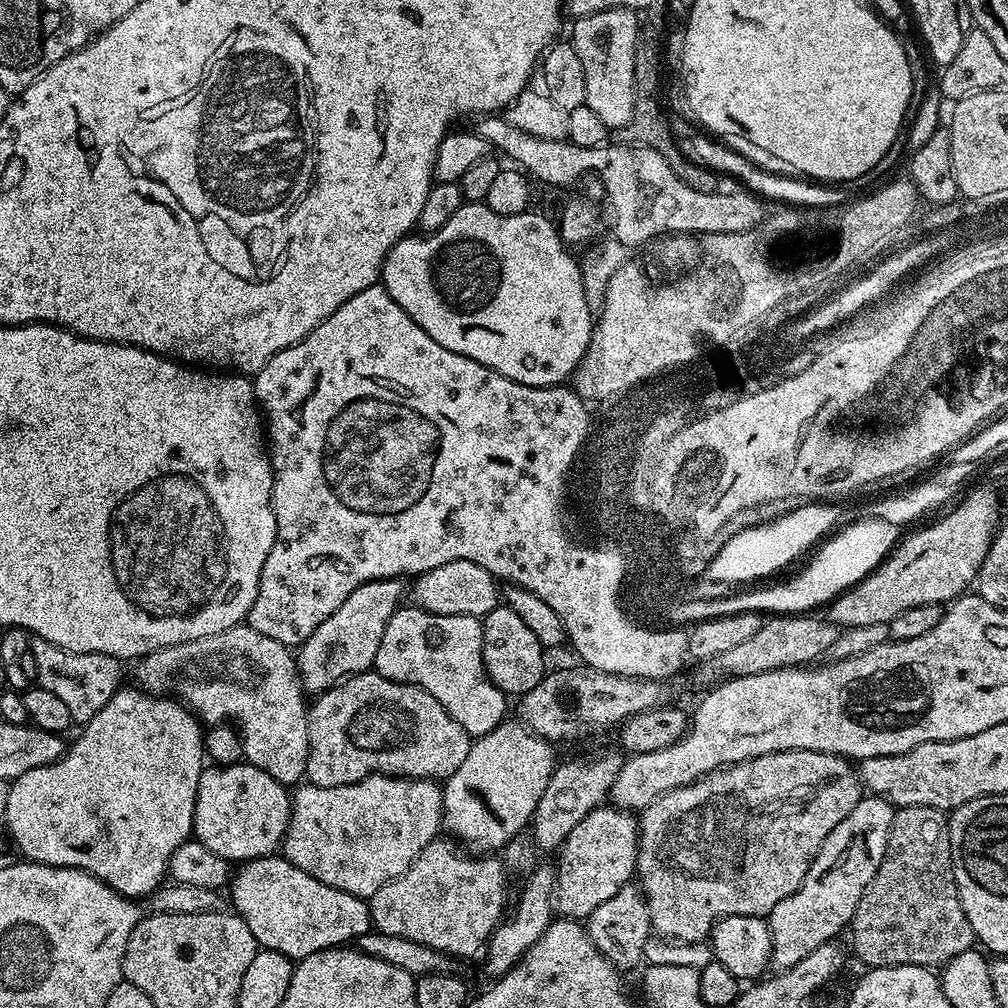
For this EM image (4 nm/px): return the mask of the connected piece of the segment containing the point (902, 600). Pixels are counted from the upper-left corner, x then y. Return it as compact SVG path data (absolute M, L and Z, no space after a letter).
M988 488L974 489L953 512L946 513L941 520L910 533L908 537L905 535L868 576L862 577L857 584L846 589L827 605L827 619L841 630L875 626L879 623L887 625L894 618L898 618L902 610L930 604L947 605L965 595L969 591L968 583L971 580L973 583L979 577L980 567L990 550L992 537L996 535L1001 520L999 498Z

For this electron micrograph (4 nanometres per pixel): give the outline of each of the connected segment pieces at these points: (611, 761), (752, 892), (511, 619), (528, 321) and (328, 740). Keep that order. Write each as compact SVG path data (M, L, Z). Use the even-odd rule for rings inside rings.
M619 751L616 752L596 752L593 756L580 756L577 760L566 761L565 764L564 761L557 763L532 815L536 846L541 853L545 854L551 848L552 851L559 849L570 830L574 830L574 826L578 826L578 822L582 822L586 814L601 807L609 799L625 762L625 757Z
M786 750L785 752L771 752L770 754L762 754L758 758L750 758L743 760L737 764L732 764L728 768L719 768L717 772L707 772L702 778L698 778L694 782L690 782L681 788L670 790L666 794L658 797L653 804L643 809L638 816L638 835L636 838L636 868L635 875L638 877L639 887L644 893L645 900L648 901L648 909L650 910L650 918L652 919L652 927L655 935L658 937L665 936L668 940L685 940L688 944L696 944L699 940L707 941L712 935L712 927L724 916L763 916L767 917L768 913L774 910L774 906L778 906L778 902L782 902L782 898L786 898L790 894L794 894L798 890L798 886L804 883L806 874L810 870L810 866L814 862L814 858L818 854L818 850L822 846L822 842L826 842L826 834L830 834L830 830L834 830L834 826L838 826L838 822L842 822L842 818L846 818L846 814L850 814L850 810L854 810L854 806L862 799L862 785L853 761L834 754L822 754L818 750Z
M506 606L490 610L490 614L483 617L482 623L482 658L492 684L512 698L522 697L534 690L534 686L538 686L538 682L542 682L546 675L546 650L538 642L534 630L530 630L530 626L526 626L526 622L522 622L522 618L518 618L518 614Z
M466 202L454 214L454 218L450 218L450 222L442 225L437 232L409 234L401 238L384 259L382 286L390 298L394 298L394 302L398 302L398 306L402 306L402 310L406 310L406 314L410 314L410 318L414 318L414 322L418 322L418 326L422 326L422 330L426 330L426 334L438 342L438 346L446 346L446 350L454 350L454 354L462 354L514 382L535 388L550 388L563 385L576 371L586 354L586 346L590 346L594 323L594 313L586 306L586 294L582 294L582 274L577 257L572 257L568 252L571 252L569 245L560 237L559 227L553 221L551 224L546 217L539 216L535 210L503 216L494 214L494 210L482 202Z
M374 670L359 672L356 676L350 676L347 680L341 680L339 684L328 688L325 692L319 693L315 697L316 700L311 701L308 708L308 770L306 773L307 783L317 784L318 786L342 786L343 784L353 784L362 778L379 774L381 776L407 776L414 780L435 780L443 782L454 774L454 770L458 770L458 766L462 766L466 754L470 754L470 746L473 737L468 735L466 730L462 730L462 726L458 726L458 722L454 722L454 718L450 718L450 714L446 714L446 710L442 706L442 702L438 702L438 698L426 694L426 690L422 690L413 684L403 684L402 682L394 682L390 678L382 678Z

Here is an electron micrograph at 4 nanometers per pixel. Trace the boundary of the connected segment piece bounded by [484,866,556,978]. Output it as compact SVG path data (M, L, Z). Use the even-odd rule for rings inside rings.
M539 866L535 868L533 873L523 881L522 886L524 889L521 890L520 897L516 900L516 909L513 910L512 916L505 915L488 938L486 945L488 957L484 960L484 972L488 976L492 976L488 978L505 976L515 964L519 964L530 946L534 946L534 942L538 942L538 938L542 938L542 934L554 919L555 867Z

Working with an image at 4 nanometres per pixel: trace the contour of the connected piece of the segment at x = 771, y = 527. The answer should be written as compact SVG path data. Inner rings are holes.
M832 502L804 504L798 511L799 516L796 512L790 512L765 524L742 529L722 546L710 562L706 576L718 582L744 586L748 584L747 580L760 580L763 576L774 575L779 568L784 568L791 560L798 559L807 548L815 549L837 527L836 519L840 512L836 506ZM798 517L800 521L796 521Z

